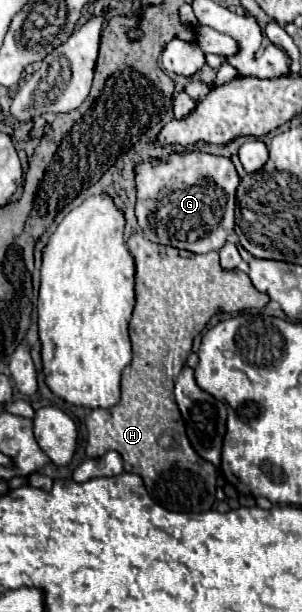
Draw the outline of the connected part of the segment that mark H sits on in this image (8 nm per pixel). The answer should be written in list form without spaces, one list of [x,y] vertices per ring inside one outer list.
[[[142,234],[128,238],[128,248],[136,260],[136,306],[130,320],[132,362],[122,370],[122,398],[116,406],[104,410],[94,408],[86,416],[88,428],[88,458],[100,458],[108,450],[116,450],[124,458],[124,472],[138,474],[150,498],[172,512],[208,512],[214,504],[216,492],[216,468],[202,460],[190,446],[180,410],[174,399],[174,383],[185,366],[192,348],[192,338],[200,334],[206,322],[218,312],[240,312],[246,308],[262,308],[270,298],[254,288],[250,278],[242,270],[224,270],[218,262],[218,252],[192,254],[186,250],[154,244]]]

